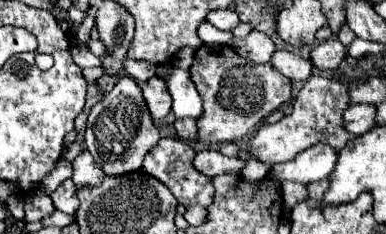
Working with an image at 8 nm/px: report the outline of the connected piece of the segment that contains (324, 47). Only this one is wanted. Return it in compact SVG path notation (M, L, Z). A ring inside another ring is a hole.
M330 38L326 42L320 42L310 52L310 62L322 72L334 72L338 70L340 62L344 60L344 46L338 38Z

